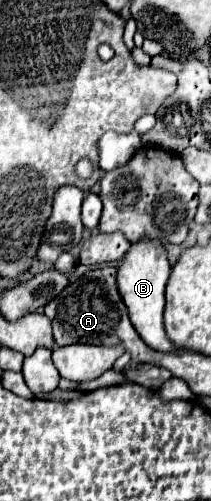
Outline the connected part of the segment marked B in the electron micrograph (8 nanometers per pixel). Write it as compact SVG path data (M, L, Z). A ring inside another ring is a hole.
M145 237L131 245L125 259L121 259L121 263L117 267L117 289L119 289L119 295L121 295L123 303L127 305L129 319L131 319L133 327L137 329L137 333L143 337L143 341L151 349L157 349L157 351L163 351L163 353L169 353L169 351L177 349L167 339L165 327L163 327L165 285L167 285L167 279L169 279L169 271L171 271L171 265L167 261L165 247L161 243L145 239Z

